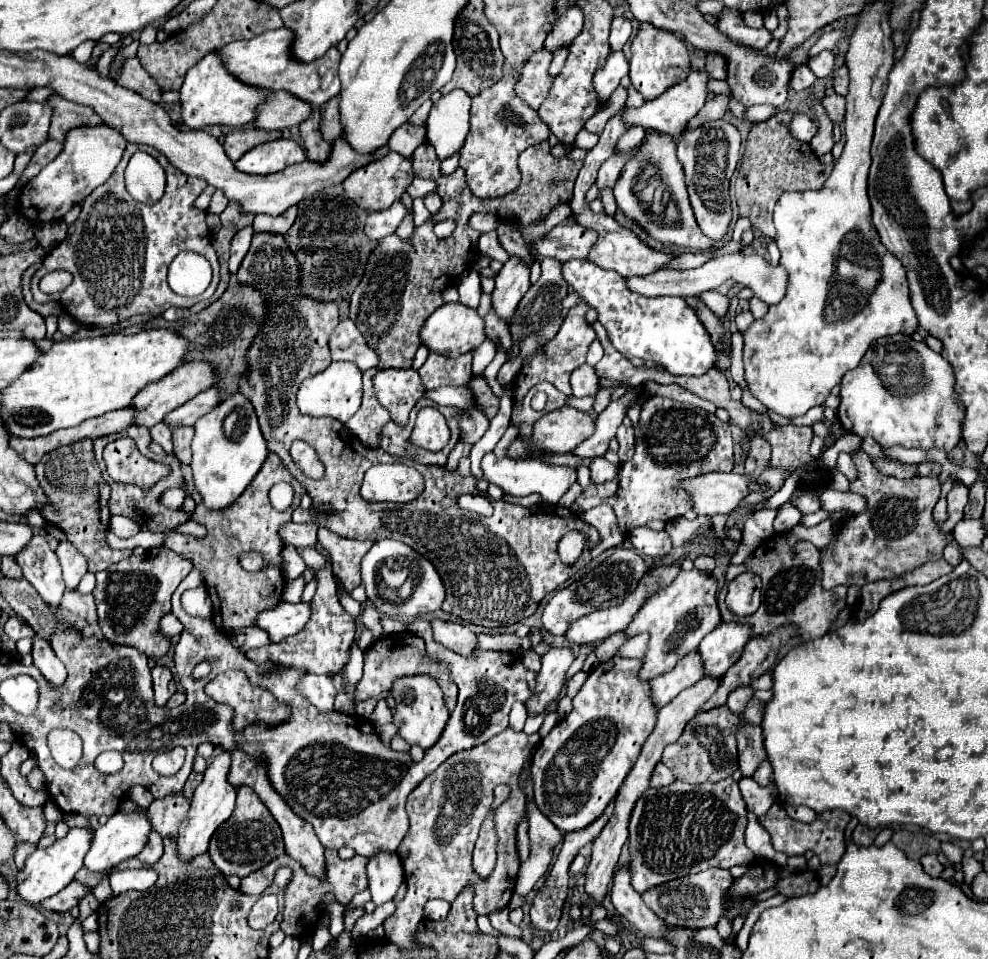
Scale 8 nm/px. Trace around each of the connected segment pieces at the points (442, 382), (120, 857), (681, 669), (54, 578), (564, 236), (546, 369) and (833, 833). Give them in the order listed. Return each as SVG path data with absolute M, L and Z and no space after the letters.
M431 351L425 365L419 369L419 375L426 389L467 385L469 379L473 377L471 353L459 357L447 357Z
M115 813L105 825L98 822L98 817L95 815L88 816L91 826L96 829L93 843L89 853L85 855L85 869L87 871L105 871L113 865L119 865L121 861L135 857L147 843L147 835L151 831L151 825L147 821L147 815L123 815L123 813Z
M693 651L693 655L685 655L685 659L681 659L681 663L673 667L673 671L667 671L665 675L651 679L655 703L659 707L667 705L673 697L677 697L683 689L695 685L701 677L703 677L701 657L697 655L697 651Z
M29 543L15 559L41 599L51 609L57 609L61 605L61 595L65 593L65 583L61 579L61 565L51 547L47 543Z
M561 223L549 235L535 243L539 257L553 257L561 263L569 259L587 259L589 247L597 241L597 235L593 231L587 231L587 227Z
M581 299L581 301L577 303L577 307L565 317L565 323L561 325L561 331L545 345L547 355L533 359L529 365L525 365L525 367L519 371L517 379L513 381L515 401L521 401L521 399L527 395L527 391L529 391L533 385L541 383L541 381L549 381L549 383L557 385L557 389L563 391L565 395L571 395L571 385L569 385L571 371L573 371L575 367L579 367L579 365L585 363L587 347L589 347L589 343L595 339L595 331L593 331L593 327L591 327L591 325L587 323L587 319L585 319L585 313L587 313L587 311L589 311L589 305L583 303L583 299Z
M775 803L761 819L759 823L771 833L771 839L773 839L773 847L785 855L803 855L807 849L815 851L815 855L821 859L821 865L837 865L841 855L845 853L845 839L843 839L843 831L849 823L851 815L841 811L841 809L835 809L835 811L825 811L817 817L817 821L813 823L801 823L801 821L795 821L791 819L787 813L785 813L785 807L783 803Z

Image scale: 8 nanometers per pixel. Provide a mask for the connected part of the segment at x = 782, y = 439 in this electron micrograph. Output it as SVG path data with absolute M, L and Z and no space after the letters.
M787 425L779 427L765 435L765 439L771 443L773 455L771 455L771 467L789 467L793 471L795 467L809 463L809 445L813 439L811 427L797 427Z

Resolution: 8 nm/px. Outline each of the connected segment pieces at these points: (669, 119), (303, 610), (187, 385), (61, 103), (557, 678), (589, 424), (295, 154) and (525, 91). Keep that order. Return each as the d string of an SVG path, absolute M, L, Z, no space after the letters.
M693 69L693 71L687 75L685 81L681 81L681 83L669 87L669 89L665 91L665 95L661 95L661 97L657 97L657 99L653 99L653 101L645 101L645 105L639 107L639 109L627 109L627 111L623 113L623 117L625 117L625 121L627 121L629 127L631 127L631 125L641 125L641 127L645 127L645 129L647 129L647 127L655 127L657 131L663 131L663 133L671 135L673 139L677 139L677 137L683 133L687 121L689 121L691 117L695 117L697 111L705 105L707 81L709 81L709 73L707 73L705 69L703 69L703 71Z
M279 603L275 609L267 609L257 617L257 625L269 633L273 643L299 633L309 621L309 603Z
M183 363L181 367L177 367L177 371L165 375L165 379L161 379L159 383L149 383L149 387L145 387L131 403L131 407L137 411L135 413L135 425L145 425L145 427L153 427L155 423L163 421L165 415L177 407L181 407L183 403L187 403L189 399L193 399L197 393L213 387L213 383L217 383L217 371L213 371L213 367L209 367L209 363Z
M51 95L47 99L47 103L53 107L53 115L51 115L51 139L55 141L63 141L65 133L73 127L81 127L81 125L99 125L101 119L99 115L85 105L77 105L73 101L61 99L59 95Z
M569 645L553 647L543 655L543 665L537 677L537 687L533 691L533 697L527 703L529 715L541 713L547 707L547 703L559 695L565 683L567 669L571 667L573 661L575 661L575 649Z
M561 407L543 415L535 423L533 447L549 453L573 451L579 443L591 437L595 431L595 419L579 409Z
M281 137L277 141L269 141L253 147L235 163L235 167L245 173L269 175L285 169L287 165L301 163L301 161L305 161L305 151L301 149L301 145Z
M543 49L543 51L535 53L527 61L527 65L519 77L519 83L515 87L517 95L525 103L529 103L529 107L533 107L533 109L541 107L541 103L547 99L547 95L553 87L555 77L549 75L549 65L551 65L551 53L549 51Z

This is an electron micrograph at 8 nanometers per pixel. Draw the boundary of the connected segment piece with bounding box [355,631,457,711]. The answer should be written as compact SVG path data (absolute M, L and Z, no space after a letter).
M403 631L403 633L395 633L395 635L385 635L381 639L377 639L365 651L365 671L363 671L361 681L357 683L355 701L365 701L365 699L371 699L371 697L381 697L383 691L389 691L393 687L395 679L401 679L405 675L433 675L433 679L437 679L439 687L443 689L447 709L453 711L453 707L457 703L457 687L451 683L447 671L443 671L437 663L431 663L427 659L425 641L419 635L411 633L411 631Z

